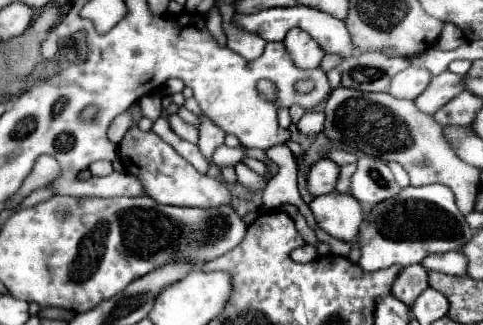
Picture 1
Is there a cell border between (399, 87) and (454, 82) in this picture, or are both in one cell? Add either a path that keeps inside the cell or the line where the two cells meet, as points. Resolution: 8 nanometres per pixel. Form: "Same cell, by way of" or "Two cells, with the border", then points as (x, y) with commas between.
Two cells, with the border (414, 100), (416, 99), (416, 97), (418, 97), (418, 95), (421, 95), (426, 90), (426, 87), (430, 84), (430, 81), (432, 80), (433, 76)

